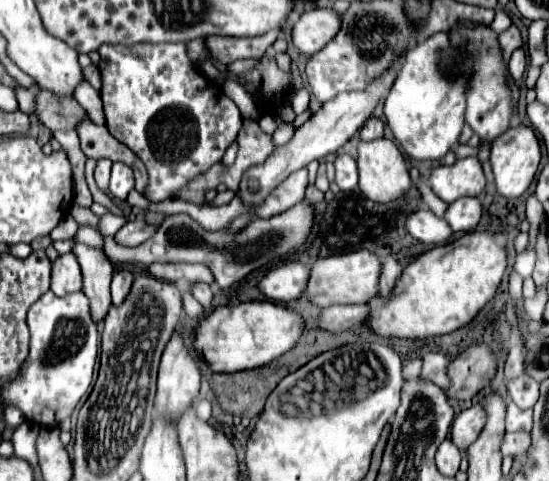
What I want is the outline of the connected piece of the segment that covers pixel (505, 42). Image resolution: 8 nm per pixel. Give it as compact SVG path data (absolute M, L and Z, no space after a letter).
M511 25L507 31L499 33L497 35L497 43L499 43L499 51L501 51L501 57L503 57L503 63L505 65L509 65L511 53L523 45L521 33L519 33L519 29L515 25Z

